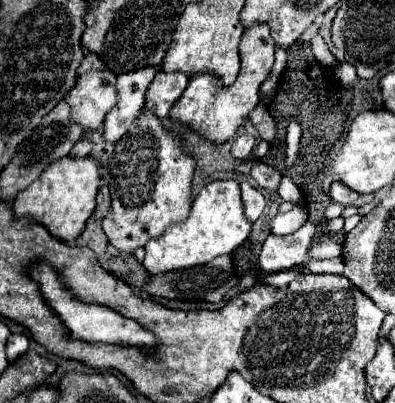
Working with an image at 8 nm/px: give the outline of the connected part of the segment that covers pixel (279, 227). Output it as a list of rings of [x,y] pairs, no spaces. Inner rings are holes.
[[[293,207],[287,213],[277,213],[271,221],[271,233],[273,235],[289,235],[297,231],[307,221],[307,209],[305,207]]]

